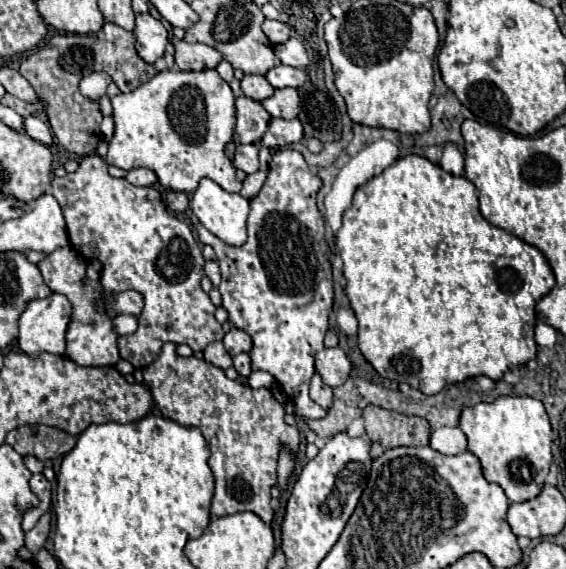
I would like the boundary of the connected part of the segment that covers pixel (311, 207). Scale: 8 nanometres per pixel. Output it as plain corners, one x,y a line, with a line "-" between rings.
276,150
270,160
270,172
262,190
250,198
250,218
248,218
248,240
244,246
234,248
224,244
220,238
210,234
202,224
196,226
202,244
210,244
218,256
218,266
222,272
222,284
218,286
222,294
222,306
228,310
228,320
236,328
248,332
254,340
250,350
252,370
270,372
282,386
282,390
294,398
296,414
302,418
324,418
326,410
320,408
308,396
308,384
316,374
314,356
324,348
324,334
328,330
330,302
324,298
314,298
318,294
318,284
330,278
330,248
324,240
324,218
316,206
316,194
322,180
310,172
304,156
296,150

